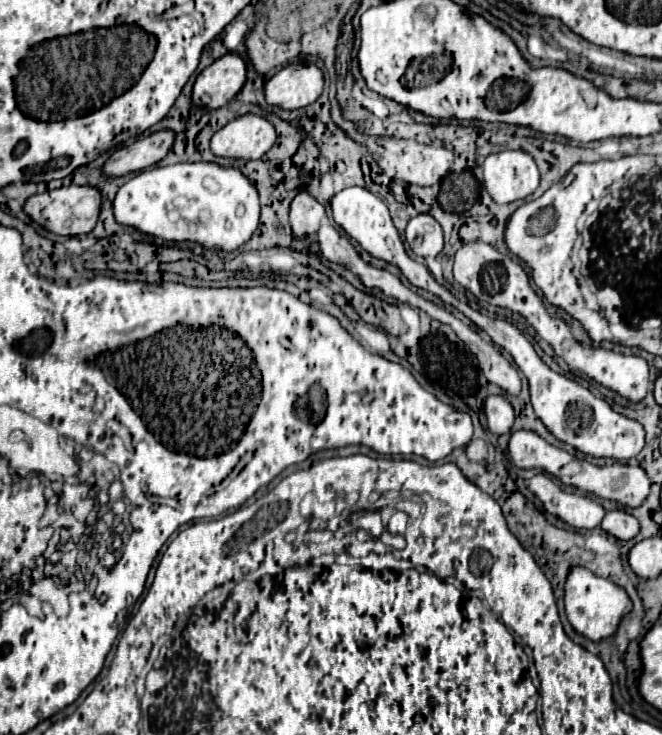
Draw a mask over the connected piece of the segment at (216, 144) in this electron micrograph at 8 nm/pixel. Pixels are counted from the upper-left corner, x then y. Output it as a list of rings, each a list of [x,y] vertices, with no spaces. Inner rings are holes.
[[[246,113],[216,131],[210,141],[210,149],[214,155],[220,157],[260,159],[274,143],[274,125],[264,115]]]

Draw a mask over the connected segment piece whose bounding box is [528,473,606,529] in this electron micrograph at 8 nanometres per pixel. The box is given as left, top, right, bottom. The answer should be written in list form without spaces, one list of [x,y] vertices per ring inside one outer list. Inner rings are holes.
[[[538,473],[528,481],[528,489],[544,503],[544,509],[558,515],[576,529],[594,529],[604,517],[604,507],[584,495],[562,491],[546,473]]]

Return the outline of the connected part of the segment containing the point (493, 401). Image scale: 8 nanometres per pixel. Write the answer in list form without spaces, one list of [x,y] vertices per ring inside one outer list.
[[[490,395],[484,403],[484,413],[488,419],[488,429],[494,435],[510,433],[514,425],[514,409],[510,401],[502,395]]]

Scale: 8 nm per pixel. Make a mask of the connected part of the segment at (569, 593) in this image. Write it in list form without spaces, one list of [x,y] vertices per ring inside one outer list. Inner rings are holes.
[[[580,565],[572,567],[566,577],[564,605],[566,605],[566,617],[568,617],[570,625],[592,641],[600,641],[600,639],[612,635],[616,631],[622,615],[626,615],[632,609],[632,603],[624,589],[620,589],[612,581],[598,577],[596,573],[592,573],[586,567],[580,567]]]

